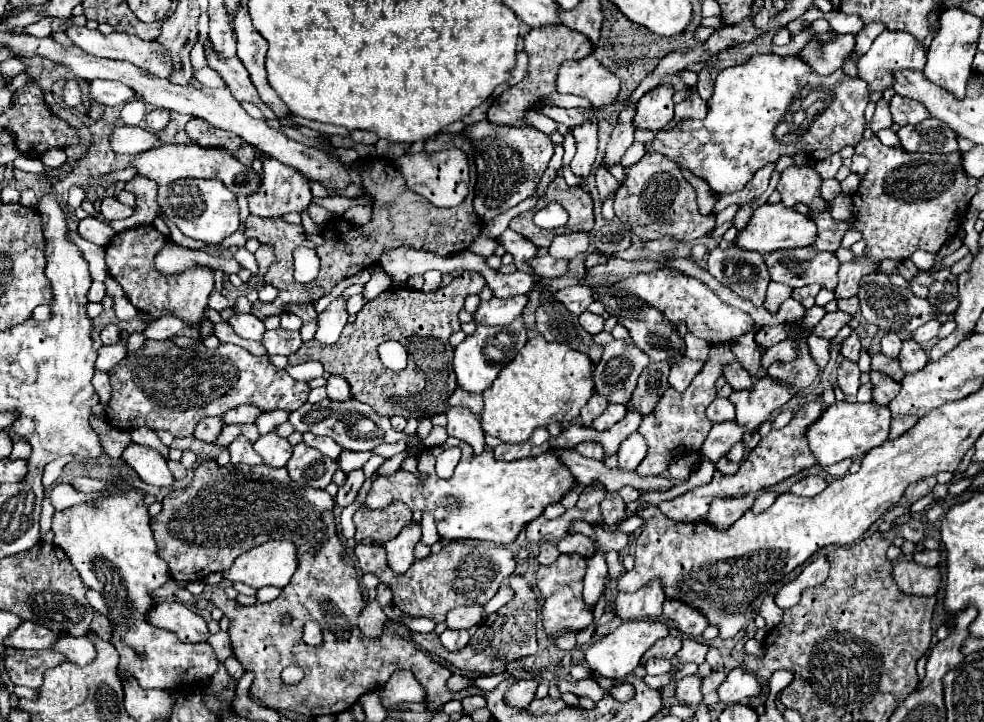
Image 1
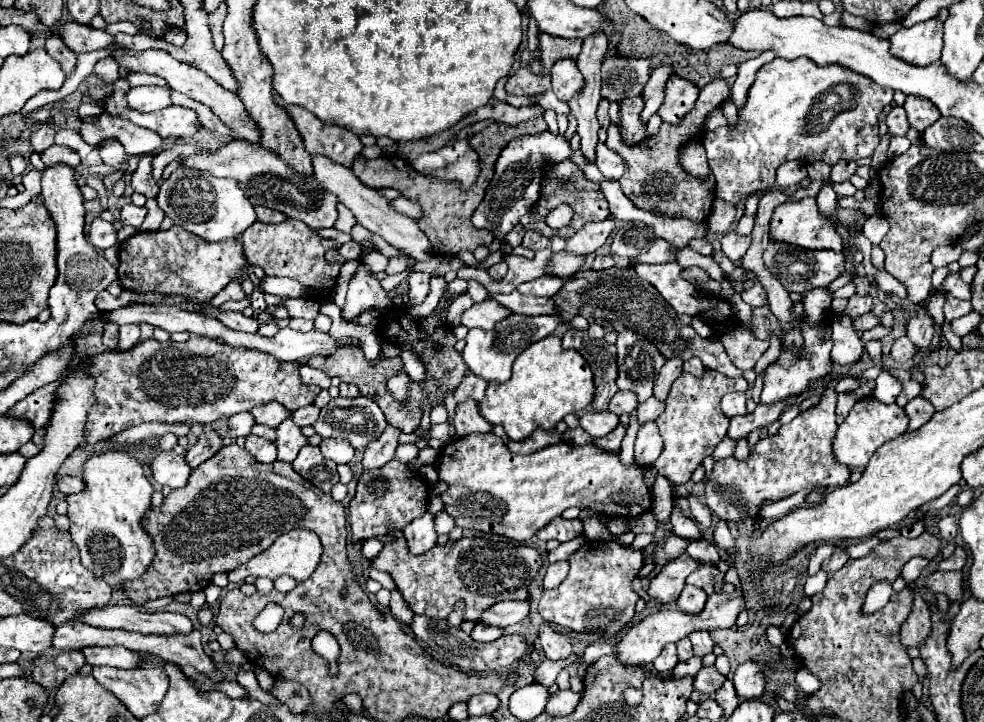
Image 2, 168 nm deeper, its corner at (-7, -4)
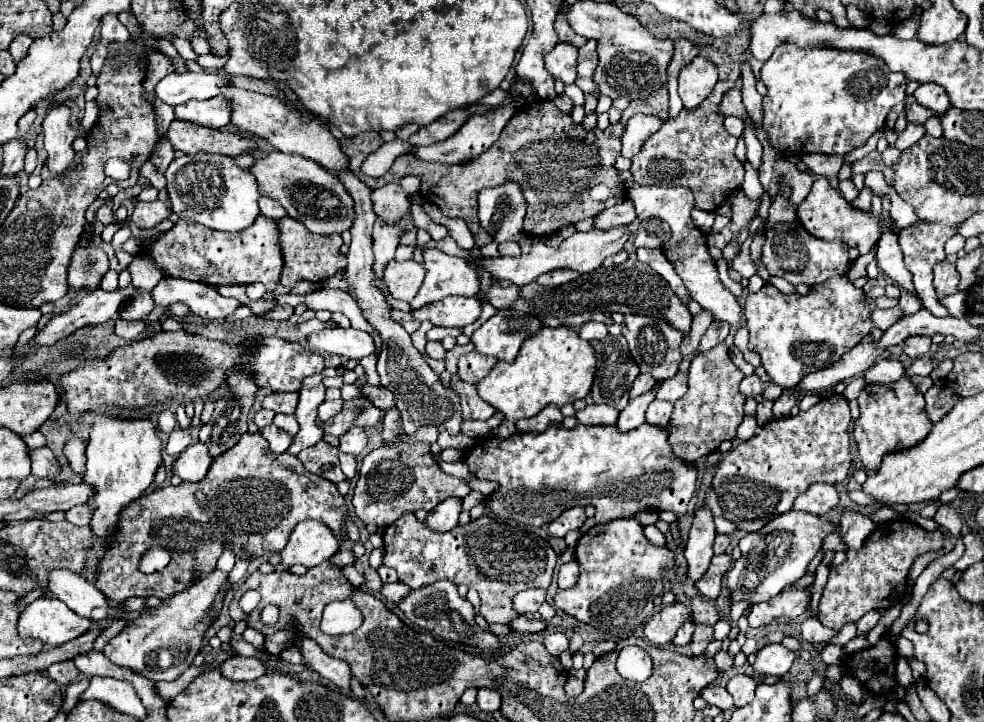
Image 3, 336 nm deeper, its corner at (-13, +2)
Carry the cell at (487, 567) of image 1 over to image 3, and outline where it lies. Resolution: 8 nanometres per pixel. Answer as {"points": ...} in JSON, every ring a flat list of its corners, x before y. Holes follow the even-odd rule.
{"points":[[414,513,402,515,396,523,386,527,384,531,384,565,398,571,398,579,406,583,410,589,422,589,424,585,432,585,440,579,448,579,454,585,466,585,478,591,480,595,480,615,488,623,508,623,518,617,512,611,512,597,522,589,542,587,546,589,552,581,552,573,556,567,556,553,548,545,548,541,540,537,526,535,520,527,510,527,504,523,496,523,488,515,482,515,476,521,470,521,464,527,454,527,442,535,434,535,428,531,424,523,420,523]]}

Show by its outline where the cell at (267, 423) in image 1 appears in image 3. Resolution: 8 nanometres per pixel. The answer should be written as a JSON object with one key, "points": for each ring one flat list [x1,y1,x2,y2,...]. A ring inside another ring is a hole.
{"points":[[338,399,338,401,322,401,320,407,318,407,318,419,328,421,330,417,334,417,342,409,342,403,344,403,342,399]]}

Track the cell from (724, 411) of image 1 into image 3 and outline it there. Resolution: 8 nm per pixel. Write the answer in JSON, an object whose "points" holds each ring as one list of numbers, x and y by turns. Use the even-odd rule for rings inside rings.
{"points":[[756,373,750,377,744,377,740,383,740,393,746,397,756,397,762,393,762,389,764,389,764,383,758,379]]}

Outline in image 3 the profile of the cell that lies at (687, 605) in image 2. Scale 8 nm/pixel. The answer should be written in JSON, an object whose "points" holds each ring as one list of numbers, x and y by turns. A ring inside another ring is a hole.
{"points":[[722,553,722,555,714,555,712,557,712,563,708,567,708,571,702,575,702,579,698,579,694,583,698,595,702,599,710,599,710,601,716,601,720,591,722,591,722,579,726,575,726,571,730,569,730,555,728,553]]}

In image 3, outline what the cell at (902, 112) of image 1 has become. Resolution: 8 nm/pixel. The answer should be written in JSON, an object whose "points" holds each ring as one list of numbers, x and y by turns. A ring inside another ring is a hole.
{"points":[[924,83,920,85,916,91,914,91,914,99,934,111,934,115,944,115,948,109,950,109,950,99,948,95,942,91,942,87,938,87,936,83]]}

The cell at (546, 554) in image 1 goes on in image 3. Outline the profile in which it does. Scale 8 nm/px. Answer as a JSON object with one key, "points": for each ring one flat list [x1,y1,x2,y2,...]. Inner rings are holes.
{"points":[[570,561,570,563,562,563,560,565,560,571,558,571,558,587,560,589,566,589,566,587,572,587,578,579,578,565,576,561]]}

